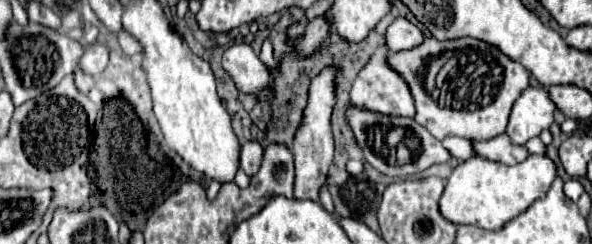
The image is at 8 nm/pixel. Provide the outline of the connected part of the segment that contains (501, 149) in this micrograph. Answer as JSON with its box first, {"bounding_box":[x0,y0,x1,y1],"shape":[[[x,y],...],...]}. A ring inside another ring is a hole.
{"bounding_box":[472,134,528,166],"shape":[[[500,134],[498,138],[492,138],[490,142],[472,142],[472,144],[478,156],[508,164],[508,166],[524,162],[528,158],[528,150],[524,146],[514,146],[510,138],[506,138],[506,134]]]}

